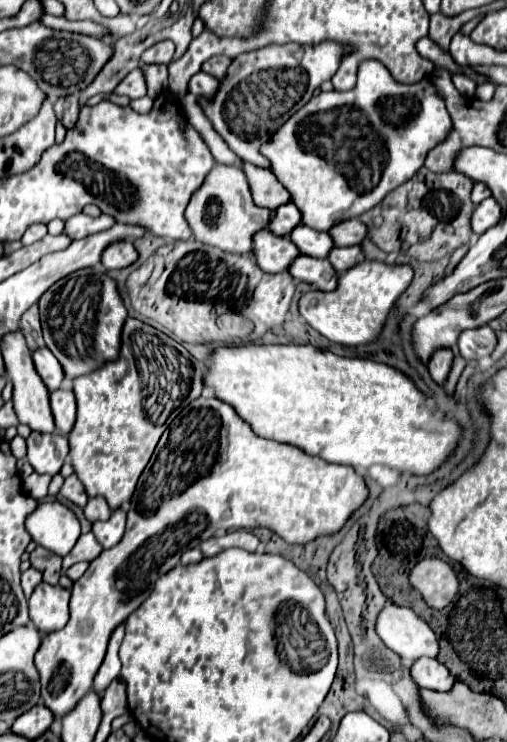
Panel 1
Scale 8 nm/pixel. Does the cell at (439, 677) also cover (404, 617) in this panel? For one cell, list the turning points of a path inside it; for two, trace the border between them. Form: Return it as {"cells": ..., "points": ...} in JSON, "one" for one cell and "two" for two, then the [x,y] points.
{"cells":"two","points":[[408,668],[412,664],[414,664],[416,660],[420,660],[420,658],[437,658]]}

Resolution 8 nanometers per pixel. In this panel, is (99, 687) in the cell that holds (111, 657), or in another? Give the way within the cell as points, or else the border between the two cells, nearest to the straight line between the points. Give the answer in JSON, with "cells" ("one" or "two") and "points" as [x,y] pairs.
{"cells":"one","points":[[111,671]]}

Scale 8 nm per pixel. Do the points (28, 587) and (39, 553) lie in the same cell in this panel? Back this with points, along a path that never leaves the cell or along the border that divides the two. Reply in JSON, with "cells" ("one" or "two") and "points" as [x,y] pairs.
{"cells":"two","points":[[31,567],[34,567],[37,571],[40,571],[40,574],[42,575],[42,582]]}

